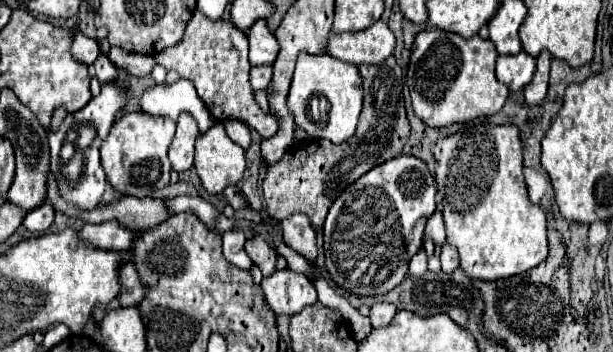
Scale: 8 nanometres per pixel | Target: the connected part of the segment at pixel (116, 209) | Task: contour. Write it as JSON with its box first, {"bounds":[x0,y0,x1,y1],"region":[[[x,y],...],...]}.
{"bounds":[47,178,169,230],"region":[[[51,178],[49,184],[49,192],[47,192],[47,200],[55,206],[55,210],[61,210],[67,216],[75,216],[75,218],[83,218],[89,224],[99,224],[99,222],[107,222],[111,218],[119,220],[119,222],[127,222],[127,226],[135,226],[135,222],[139,222],[139,226],[143,226],[143,230],[153,228],[157,224],[161,224],[165,218],[169,218],[169,212],[165,208],[165,204],[157,198],[133,198],[133,196],[121,196],[111,204],[99,204],[95,210],[81,210],[75,204],[69,204],[57,188],[57,182]]]}

